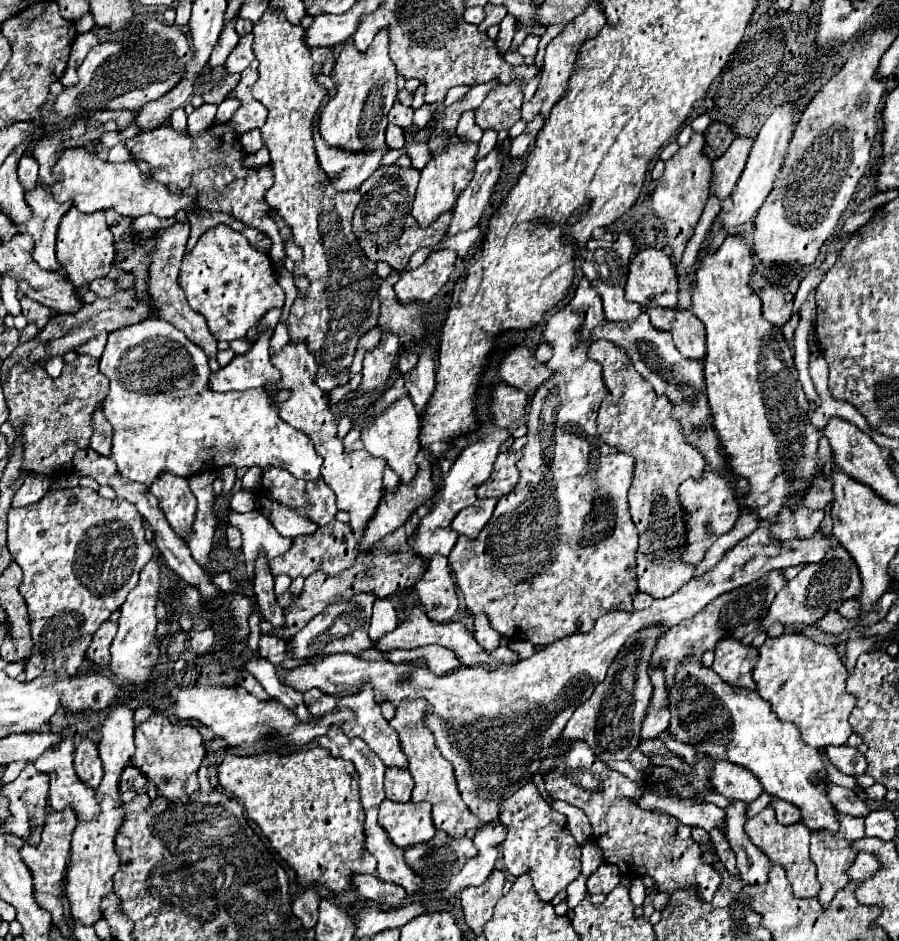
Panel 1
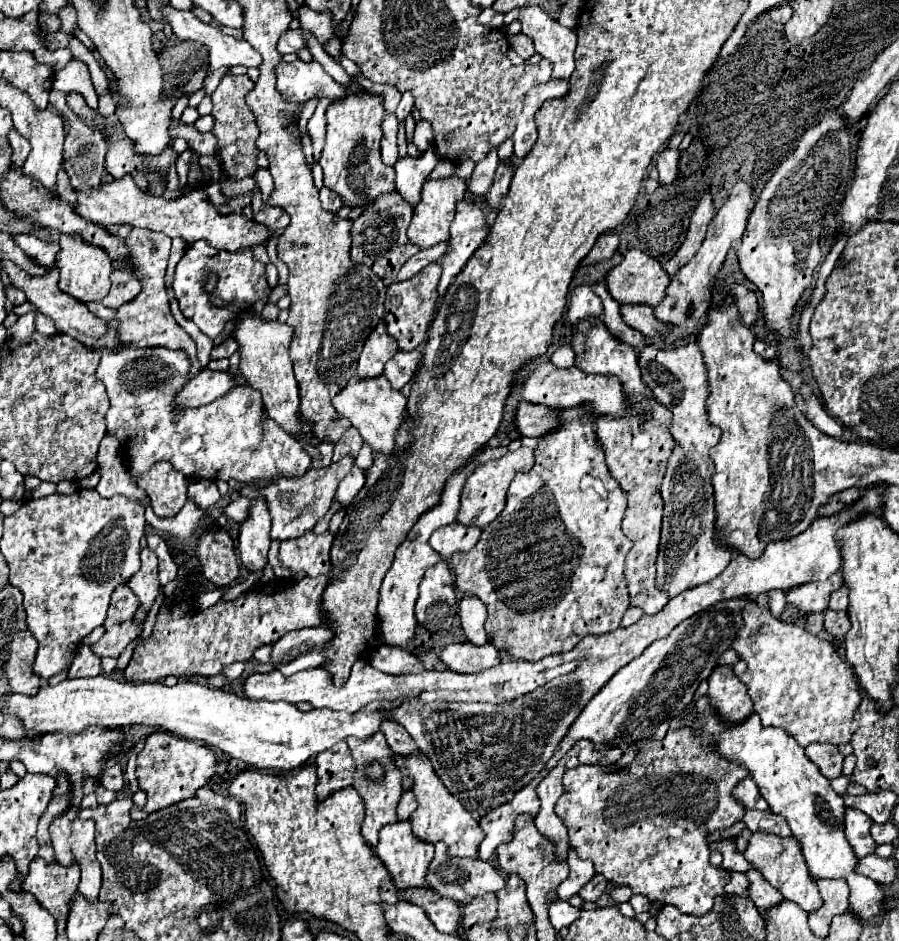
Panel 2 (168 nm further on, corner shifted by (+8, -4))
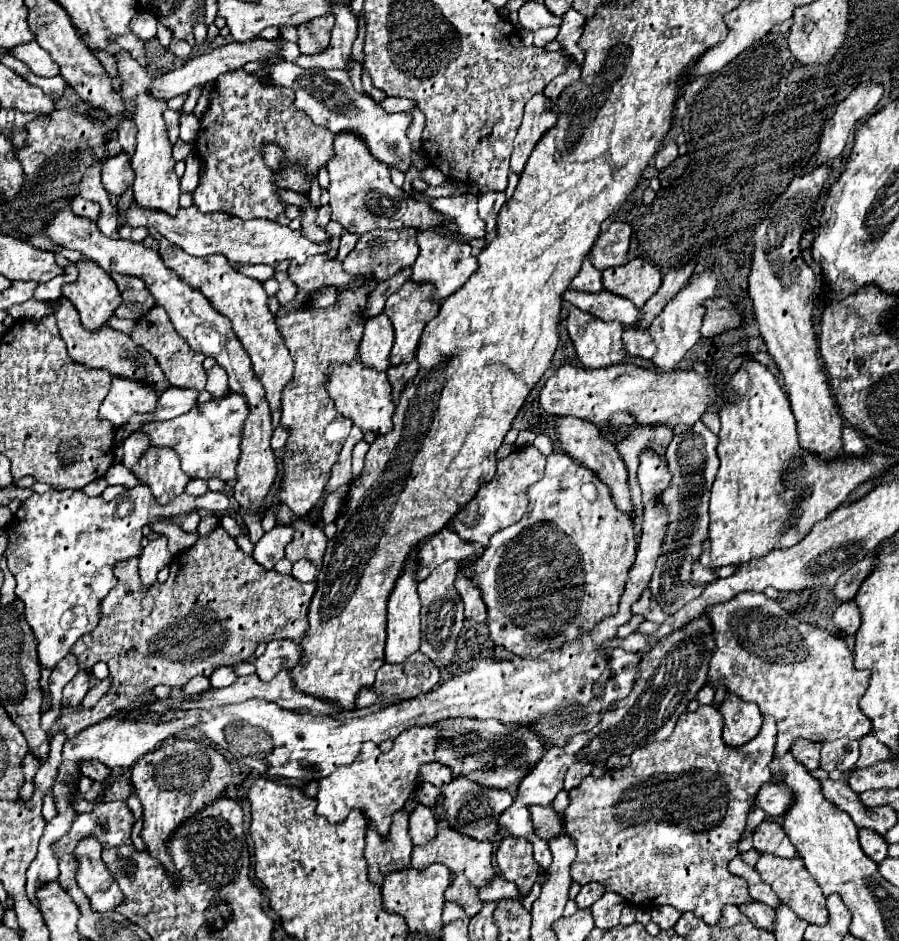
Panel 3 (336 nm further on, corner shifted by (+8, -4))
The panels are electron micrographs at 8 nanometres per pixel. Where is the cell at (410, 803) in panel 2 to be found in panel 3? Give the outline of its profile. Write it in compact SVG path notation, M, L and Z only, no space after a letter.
M417 804L409 816L409 836L413 844L427 844L433 838L435 830L435 816L429 806Z

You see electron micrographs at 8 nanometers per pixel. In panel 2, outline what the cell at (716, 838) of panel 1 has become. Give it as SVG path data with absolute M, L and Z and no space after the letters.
M733 872L733 878L725 886L725 892L727 894L735 894L735 896L743 896L743 898L749 898L749 880L747 880L747 876Z

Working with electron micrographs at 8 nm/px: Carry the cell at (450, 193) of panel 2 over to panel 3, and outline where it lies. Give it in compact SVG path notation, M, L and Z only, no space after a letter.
M441 214L441 216L443 220L441 224L437 224L437 228L433 226L433 228L417 232L419 256L413 264L413 276L411 276L413 282L433 282L437 286L435 300L443 300L449 294L457 292L465 284L465 280L477 270L477 260L475 256L471 256L473 254L471 246L461 240L457 222L447 214Z

